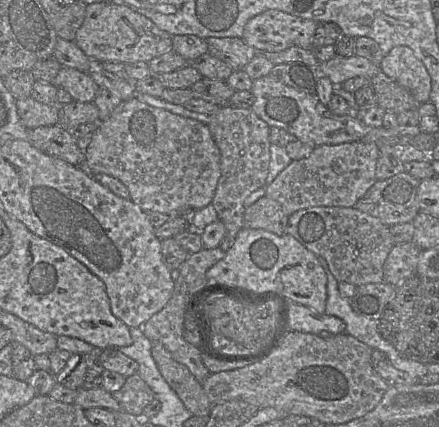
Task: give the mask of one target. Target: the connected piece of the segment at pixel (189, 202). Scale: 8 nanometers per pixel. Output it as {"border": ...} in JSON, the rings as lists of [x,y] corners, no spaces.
{"border":[[[137,97],[122,101],[111,115],[97,123],[97,130],[85,151],[85,170],[106,174],[121,181],[129,190],[130,200],[144,212],[159,212],[189,217],[212,200],[221,175],[220,151],[207,124],[152,107]]]}

